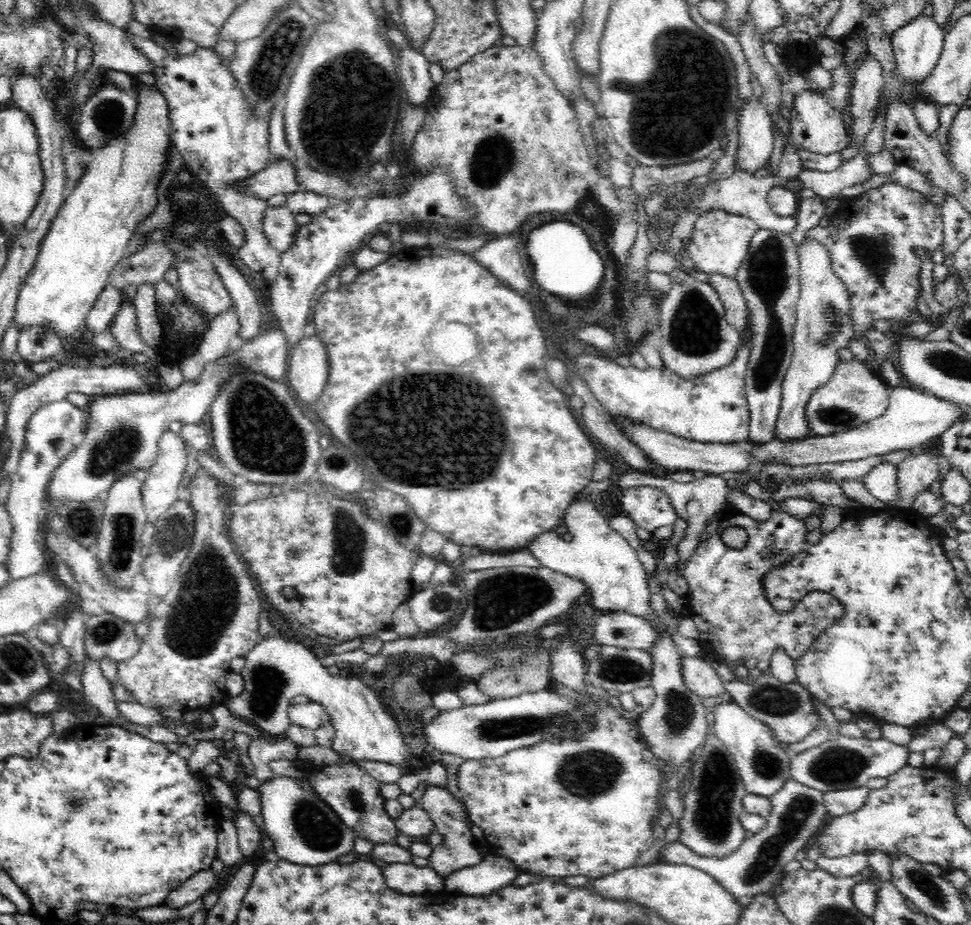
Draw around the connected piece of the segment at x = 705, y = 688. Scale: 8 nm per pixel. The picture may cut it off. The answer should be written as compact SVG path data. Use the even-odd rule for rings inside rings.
M684 657L682 677L689 691L702 700L722 697L727 692L717 670L706 659Z

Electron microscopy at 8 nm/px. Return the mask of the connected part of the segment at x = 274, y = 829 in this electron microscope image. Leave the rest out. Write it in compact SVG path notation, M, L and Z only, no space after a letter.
M274 775L261 782L257 791L262 801L262 831L272 839L274 851L281 859L299 865L318 866L353 852L354 831L342 822L328 803L316 795L306 781Z

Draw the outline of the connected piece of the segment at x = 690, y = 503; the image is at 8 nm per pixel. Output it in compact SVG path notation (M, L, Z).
M636 471L632 473L623 474L618 482L614 483L618 486L620 490L627 488L632 488L636 486L655 486L656 488L661 488L670 497L670 503L676 509L676 513L680 518L684 518L689 525L685 530L684 538L679 542L677 546L677 553L679 560L688 560L694 551L699 547L700 534L706 531L707 520L713 518L720 510L724 510L727 502L728 483L726 483L726 478L723 475L714 474L696 474L695 479L691 482L676 482L673 479L653 475L652 473L643 473L642 471Z

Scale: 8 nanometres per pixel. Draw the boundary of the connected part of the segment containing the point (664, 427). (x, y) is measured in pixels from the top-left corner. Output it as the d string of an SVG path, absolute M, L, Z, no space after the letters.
M744 339L736 358L728 366L690 380L666 367L640 370L634 366L624 367L601 354L582 353L572 360L574 368L570 378L581 376L605 412L613 418L625 418L694 442L742 442L748 439L751 420L745 391L750 353L749 341Z

